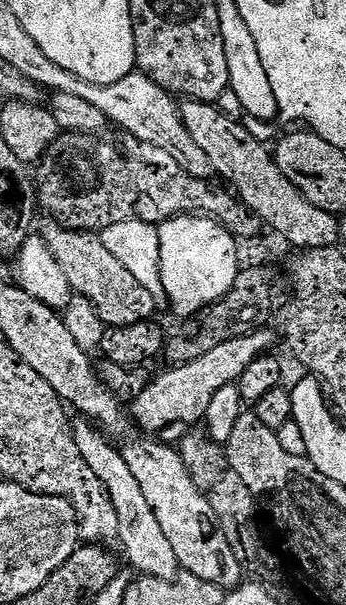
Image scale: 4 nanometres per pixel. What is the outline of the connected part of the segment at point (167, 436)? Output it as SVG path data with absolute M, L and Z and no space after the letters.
M261 327L245 337L233 337L227 343L219 343L219 347L207 351L207 355L199 355L199 359L191 363L173 365L166 373L154 376L143 395L131 402L131 417L136 428L154 441L181 442L190 433L191 427L204 422L211 399L215 399L223 387L240 382L247 367L251 367L257 357L272 350L269 348L273 345L273 337L267 330Z

